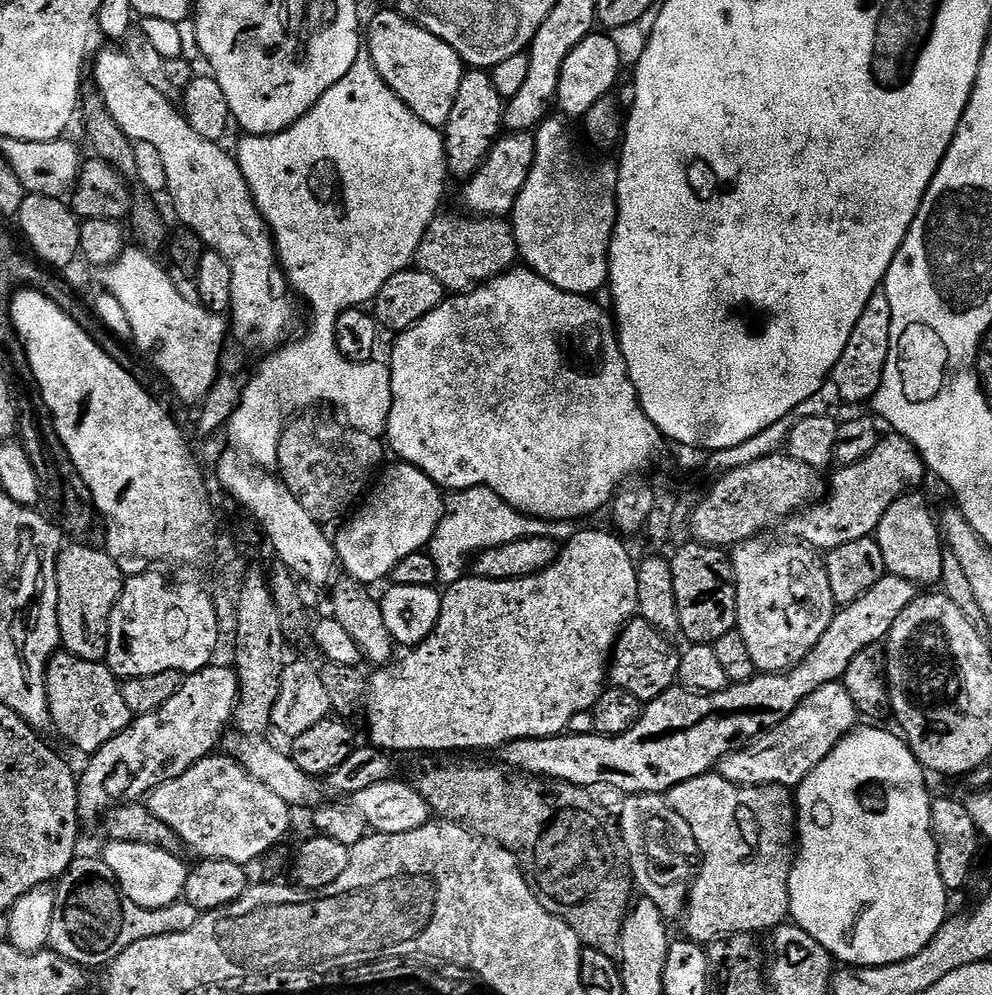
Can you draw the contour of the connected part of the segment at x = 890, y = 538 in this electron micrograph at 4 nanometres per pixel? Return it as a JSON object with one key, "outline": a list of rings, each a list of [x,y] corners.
{"outline":[[[905,494],[897,498],[882,514],[882,522],[877,526],[874,538],[882,546],[885,569],[898,578],[906,578],[912,584],[940,584],[944,565],[945,545],[938,527],[937,517],[932,516],[928,504],[920,494]]]}

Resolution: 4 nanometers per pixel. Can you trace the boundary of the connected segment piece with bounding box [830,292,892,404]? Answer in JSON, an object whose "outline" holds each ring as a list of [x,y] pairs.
{"outline":[[[883,292],[876,293],[863,311],[862,318],[855,324],[850,342],[843,351],[842,358],[830,373],[831,383],[839,396],[850,404],[867,403],[872,399],[881,384],[885,364],[888,361],[889,346],[892,343],[892,315],[890,302]]]}

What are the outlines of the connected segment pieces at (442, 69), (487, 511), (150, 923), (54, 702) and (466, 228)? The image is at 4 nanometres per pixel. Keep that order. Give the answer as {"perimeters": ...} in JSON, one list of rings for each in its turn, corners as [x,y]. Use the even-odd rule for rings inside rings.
{"perimeters":[[[[399,10],[380,12],[369,24],[367,21],[366,51],[386,86],[390,86],[390,90],[394,90],[398,98],[402,98],[404,105],[414,114],[418,114],[418,118],[422,118],[426,126],[443,129],[450,118],[450,110],[454,110],[454,98],[458,98],[458,86],[462,86],[462,78],[466,71],[466,65],[460,55],[450,46],[446,46],[442,38],[430,34],[430,30],[414,23]]],[[[489,488],[465,489],[451,496],[453,497],[445,499],[439,525],[428,547],[429,556],[443,575],[445,572],[449,583],[463,579],[462,568],[467,567],[470,556],[469,552],[460,552],[460,540],[456,540],[456,536],[472,536],[472,540],[484,540],[484,544],[472,544],[472,554],[475,554],[496,545],[505,545],[506,542],[545,536],[549,533],[549,525],[545,521],[517,512]],[[452,532],[456,532],[456,536],[452,536]],[[476,532],[480,532],[480,536],[476,536]],[[444,536],[448,536],[448,540],[444,540]]],[[[99,855],[83,856],[72,861],[72,865],[55,885],[54,918],[50,922],[50,938],[48,939],[48,948],[69,960],[71,964],[79,964],[85,970],[100,967],[103,969],[111,964],[114,958],[118,958],[118,954],[122,954],[122,950],[134,946],[134,942],[138,942],[142,938],[162,938],[166,934],[182,934],[186,930],[190,930],[190,926],[194,926],[194,922],[198,922],[202,913],[194,906],[190,906],[190,902],[186,902],[183,898],[176,900],[170,906],[161,908],[138,906],[138,902],[125,896],[115,883],[107,884],[107,880],[113,879],[113,874],[103,858]]],[[[60,650],[48,663],[46,690],[52,724],[80,752],[97,752],[110,738],[122,734],[134,714],[122,698],[121,681],[99,660],[83,660]]],[[[437,215],[430,222],[416,251],[414,264],[426,274],[434,274],[449,293],[459,294],[476,288],[495,276],[501,276],[517,263],[516,233],[513,225],[507,224],[507,219],[444,215]]]]}

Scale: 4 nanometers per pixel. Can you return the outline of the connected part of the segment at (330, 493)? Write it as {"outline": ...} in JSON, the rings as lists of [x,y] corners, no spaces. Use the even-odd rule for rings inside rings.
{"outline":[[[301,414],[288,421],[277,450],[278,472],[284,485],[298,498],[302,510],[310,518],[327,522],[338,519],[357,503],[360,495],[365,495],[364,487],[373,483],[386,448],[371,431],[361,431],[344,422],[335,424],[314,415]]]}

